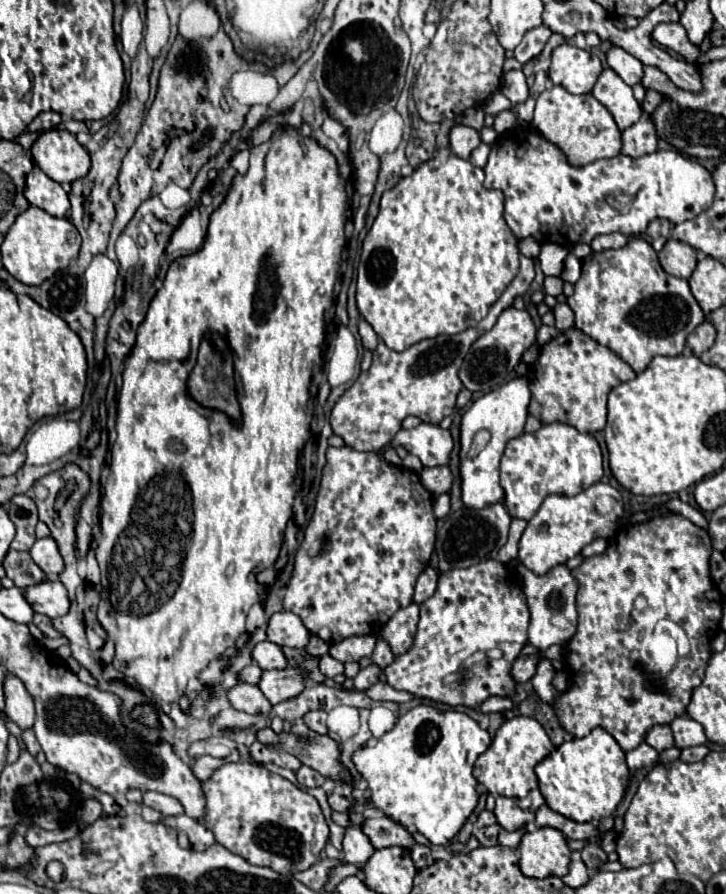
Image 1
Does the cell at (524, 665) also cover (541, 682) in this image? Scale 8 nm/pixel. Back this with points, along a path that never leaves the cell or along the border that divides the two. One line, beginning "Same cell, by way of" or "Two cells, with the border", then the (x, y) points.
Two cells, with the border (531, 681), (531, 678), (535, 675), (537, 669), (538, 657)

